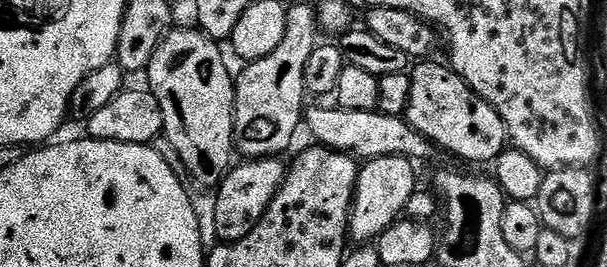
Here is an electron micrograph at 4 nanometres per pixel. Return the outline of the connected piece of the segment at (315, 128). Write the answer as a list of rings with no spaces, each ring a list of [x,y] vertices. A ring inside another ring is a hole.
[[[307,107],[304,112],[304,128],[315,136],[317,143],[324,148],[334,148],[337,152],[348,152],[363,161],[381,156],[407,156],[409,160],[421,162],[439,155],[440,149],[424,134],[416,131],[402,116],[389,116],[380,111],[361,112],[331,108]]]

